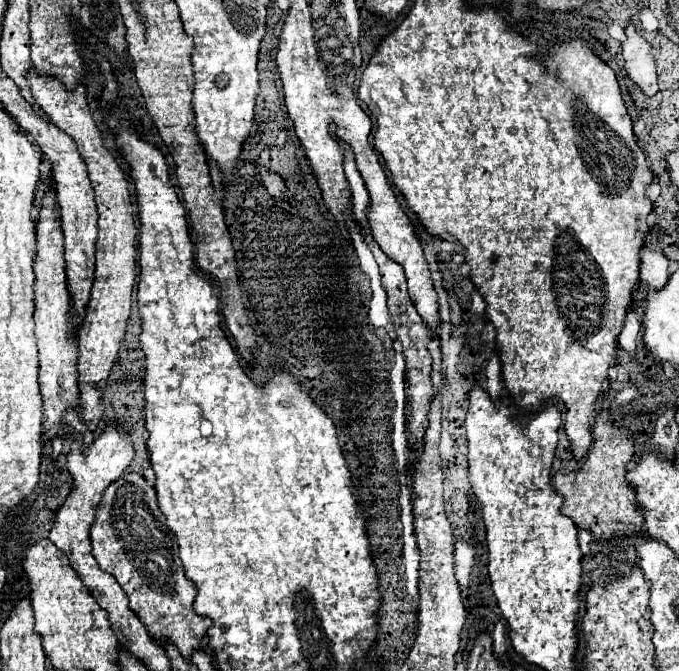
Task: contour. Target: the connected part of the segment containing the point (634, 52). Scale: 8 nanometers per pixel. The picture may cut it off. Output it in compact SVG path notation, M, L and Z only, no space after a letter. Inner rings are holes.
M634 22L626 26L626 42L622 44L622 58L624 58L626 74L642 88L642 92L652 96L658 90L652 46L638 32Z

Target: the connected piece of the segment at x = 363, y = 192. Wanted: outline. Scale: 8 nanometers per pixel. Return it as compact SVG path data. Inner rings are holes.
M342 146L342 150L344 150L344 174L346 174L346 182L350 186L350 192L352 192L352 212L358 222L364 222L368 208L370 208L370 194L368 194L366 184L356 168L352 148Z

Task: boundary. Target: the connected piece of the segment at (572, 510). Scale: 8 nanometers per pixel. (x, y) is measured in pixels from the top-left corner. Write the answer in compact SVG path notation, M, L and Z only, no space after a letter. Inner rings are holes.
M608 408L598 412L592 434L594 442L584 458L584 464L574 472L562 470L554 474L554 490L566 500L562 512L568 514L580 528L590 530L596 540L634 536L644 524L644 518L636 508L636 492L624 476L626 466L636 452L634 434L628 428L620 428L612 420L612 412Z

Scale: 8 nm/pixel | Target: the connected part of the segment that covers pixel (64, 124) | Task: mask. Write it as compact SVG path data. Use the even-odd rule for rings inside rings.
M32 66L26 70L26 80L30 84L32 96L36 104L50 116L50 120L62 128L78 146L78 152L82 160L88 166L88 176L92 182L92 188L96 192L96 206L98 206L98 242L96 242L96 276L92 286L92 296L86 306L86 316L80 328L78 336L78 386L80 386L80 402L82 402L82 418L88 430L94 430L98 422L102 420L104 406L100 400L100 394L106 386L106 378L112 370L112 364L116 360L120 342L126 332L126 320L130 316L132 306L132 288L136 278L136 226L134 226L134 212L128 192L128 182L116 164L114 156L108 154L106 146L102 144L100 130L96 128L92 114L86 104L86 90L82 84L74 90L62 88L62 82L58 78L44 78L38 74L38 70Z

